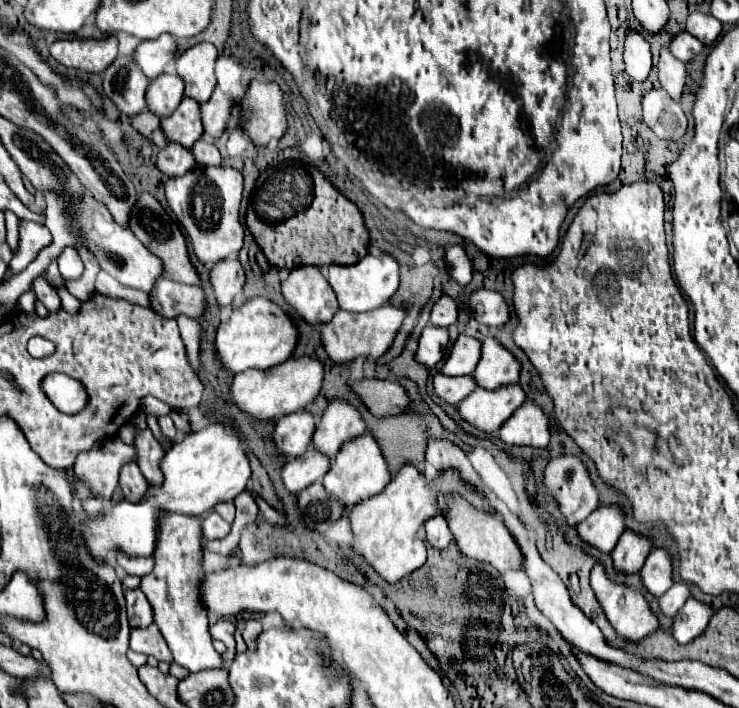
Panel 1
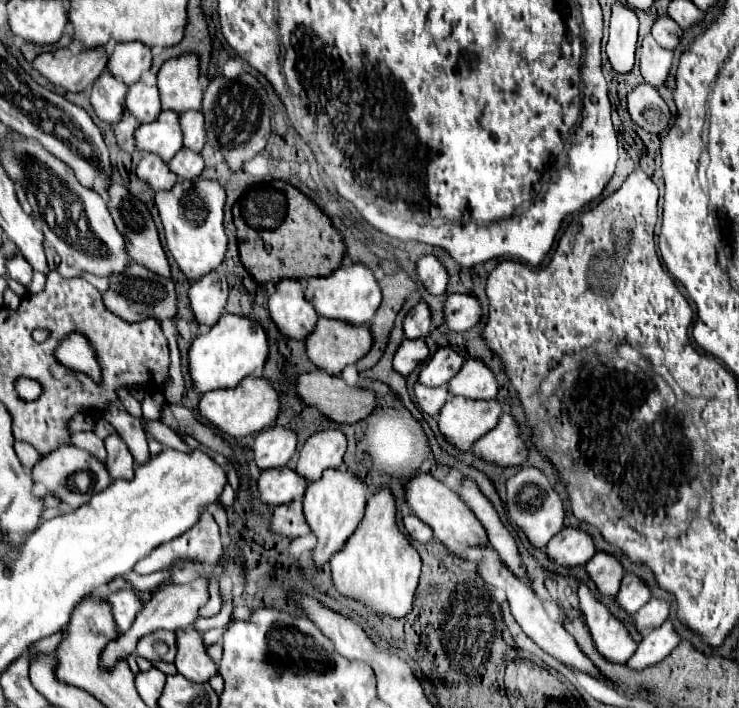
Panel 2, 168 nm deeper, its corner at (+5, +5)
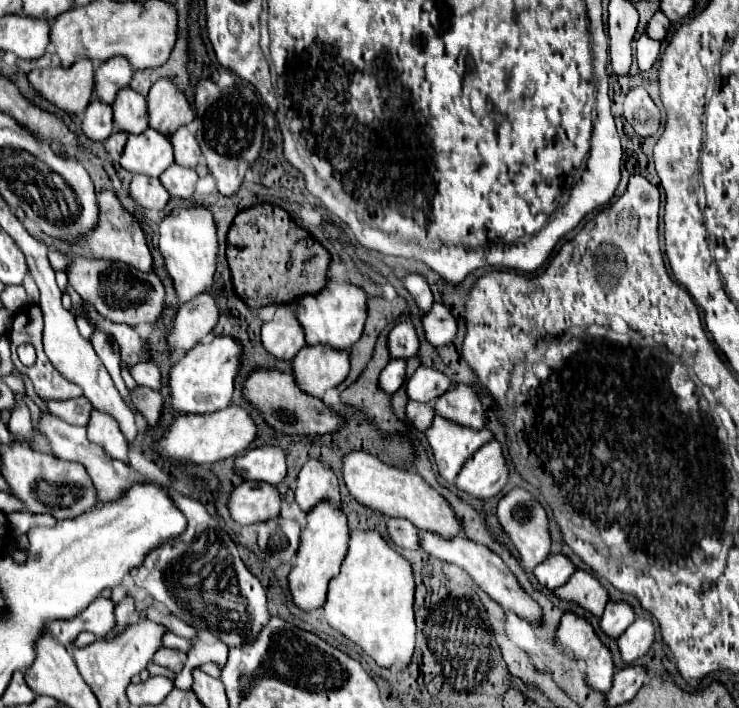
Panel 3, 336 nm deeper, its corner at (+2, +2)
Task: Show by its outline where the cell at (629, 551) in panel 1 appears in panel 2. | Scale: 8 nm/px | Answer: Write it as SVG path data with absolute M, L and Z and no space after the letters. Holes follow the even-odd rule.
M605 552L595 554L585 564L585 572L595 582L597 590L603 596L611 598L611 596L615 596L619 592L619 584L621 584L621 578L623 578L623 568L613 556L609 556Z

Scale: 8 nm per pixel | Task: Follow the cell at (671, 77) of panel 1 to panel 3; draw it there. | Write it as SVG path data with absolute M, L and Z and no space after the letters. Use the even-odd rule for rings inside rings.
M642 33L636 43L636 59L638 59L640 71L642 73L650 71L652 65L658 61L658 57L660 57L660 43L650 39L646 33Z

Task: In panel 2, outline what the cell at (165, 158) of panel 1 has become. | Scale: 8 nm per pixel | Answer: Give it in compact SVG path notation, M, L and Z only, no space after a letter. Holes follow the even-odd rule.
M145 154L143 160L137 164L135 174L141 182L151 186L155 192L171 190L177 180L177 176L167 168L167 164L155 154Z

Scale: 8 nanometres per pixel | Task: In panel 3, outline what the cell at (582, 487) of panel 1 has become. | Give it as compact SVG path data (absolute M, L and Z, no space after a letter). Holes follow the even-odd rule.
M514 487L512 491L508 491L500 503L498 503L498 519L500 519L500 525L504 527L504 531L508 533L508 537L512 539L514 547L518 549L520 553L520 559L522 559L522 567L530 573L534 571L536 565L540 565L548 553L550 553L550 525L548 525L548 515L546 515L546 509L540 505L540 501L536 501L532 497L530 491L522 489L522 487Z

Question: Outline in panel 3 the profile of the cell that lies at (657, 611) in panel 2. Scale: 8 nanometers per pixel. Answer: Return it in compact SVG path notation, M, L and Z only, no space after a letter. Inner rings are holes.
M636 617L636 621L618 637L620 653L626 663L632 663L648 653L654 643L654 629L656 627L648 617Z

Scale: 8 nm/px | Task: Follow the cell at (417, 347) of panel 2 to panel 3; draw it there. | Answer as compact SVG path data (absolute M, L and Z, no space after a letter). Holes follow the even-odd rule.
M392 359L380 373L380 385L388 393L396 393L406 377L406 361L404 359Z

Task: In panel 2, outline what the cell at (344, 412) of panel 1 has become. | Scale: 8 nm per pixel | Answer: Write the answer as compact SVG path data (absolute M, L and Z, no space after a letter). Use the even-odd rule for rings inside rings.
M335 428L317 432L301 448L295 472L307 482L315 482L321 478L323 470L341 466L345 448L347 448L347 440L343 432Z

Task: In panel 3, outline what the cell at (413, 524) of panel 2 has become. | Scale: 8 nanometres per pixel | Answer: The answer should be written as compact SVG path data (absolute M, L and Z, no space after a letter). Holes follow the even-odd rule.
M388 519L388 533L394 545L412 551L420 549L420 531L414 523L406 519Z

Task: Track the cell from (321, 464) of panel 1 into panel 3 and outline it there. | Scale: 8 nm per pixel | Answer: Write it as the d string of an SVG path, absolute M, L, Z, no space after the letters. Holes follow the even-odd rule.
M244 481L232 491L228 499L230 515L240 525L250 525L278 517L280 505L282 497L278 487L258 481Z

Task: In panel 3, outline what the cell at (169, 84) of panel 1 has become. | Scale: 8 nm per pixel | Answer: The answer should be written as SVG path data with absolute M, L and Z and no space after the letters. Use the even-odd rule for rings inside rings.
M126 87L118 91L114 107L114 125L126 133L142 133L148 127L148 101L142 93Z

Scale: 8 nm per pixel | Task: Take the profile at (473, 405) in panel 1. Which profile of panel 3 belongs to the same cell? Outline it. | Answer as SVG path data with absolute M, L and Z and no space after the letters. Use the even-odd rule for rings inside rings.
M438 415L434 417L426 435L434 453L438 473L448 487L454 485L454 479L458 477L466 459L494 437L486 427L476 431Z

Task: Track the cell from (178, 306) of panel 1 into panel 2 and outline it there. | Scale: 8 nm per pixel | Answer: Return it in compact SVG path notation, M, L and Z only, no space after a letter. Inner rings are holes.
M129 264L123 274L111 274L109 290L103 292L103 304L107 306L107 310L111 310L113 314L119 314L119 318L127 322L139 322L145 318L155 318L163 322L177 314L175 284L171 278L153 274L151 270L139 264Z

